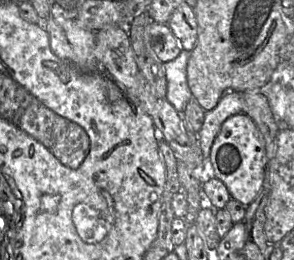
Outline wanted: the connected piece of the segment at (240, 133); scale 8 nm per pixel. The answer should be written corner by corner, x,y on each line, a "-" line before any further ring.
244,113
225,120
212,144
209,159
214,176
224,183
231,198
249,206
260,193
266,174
265,141
255,122

